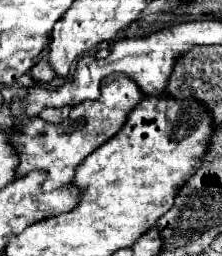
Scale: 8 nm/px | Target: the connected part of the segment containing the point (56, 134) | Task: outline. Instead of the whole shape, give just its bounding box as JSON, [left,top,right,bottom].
[17,74,145,190]

